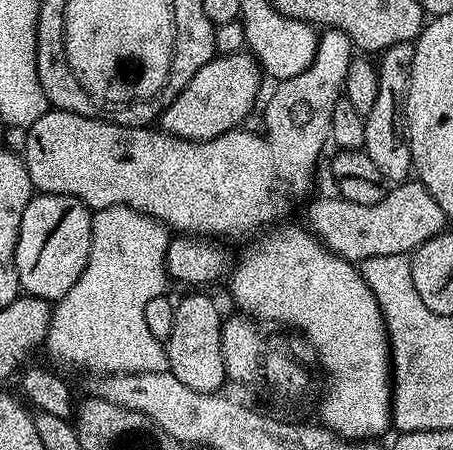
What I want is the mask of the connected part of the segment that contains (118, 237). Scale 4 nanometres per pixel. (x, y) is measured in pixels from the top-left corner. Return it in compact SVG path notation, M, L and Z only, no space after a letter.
M110 206L96 210L91 216L91 251L89 260L73 288L54 303L51 323L45 343L55 358L71 366L84 366L91 372L136 374L137 372L161 372L167 369L167 352L164 343L145 325L145 307L149 300L167 294L167 246L172 235L168 227L148 214L142 214L128 206Z

